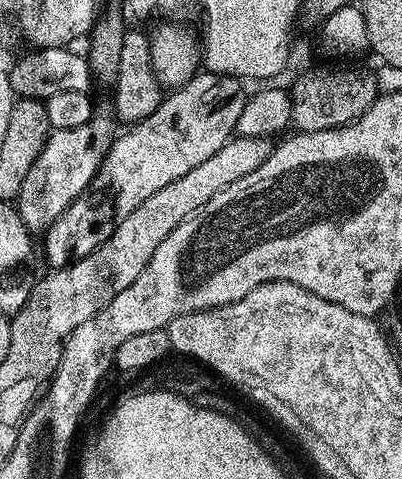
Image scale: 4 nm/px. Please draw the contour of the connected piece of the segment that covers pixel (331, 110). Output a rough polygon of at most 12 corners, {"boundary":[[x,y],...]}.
{"boundary":[[310,69],[289,94],[293,128],[351,125],[380,95],[366,69]]}

